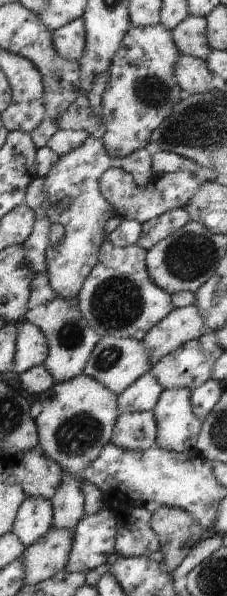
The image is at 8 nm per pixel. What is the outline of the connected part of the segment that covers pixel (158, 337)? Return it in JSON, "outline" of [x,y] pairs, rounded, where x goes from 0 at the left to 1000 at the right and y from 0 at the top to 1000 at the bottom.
{"outline":[[[855,512],[762,517],[687,547],[674,547],[630,567],[634,581],[661,594],[661,614],[705,601],[767,591],[784,581],[833,570],[881,567],[916,557],[872,517]]]}

